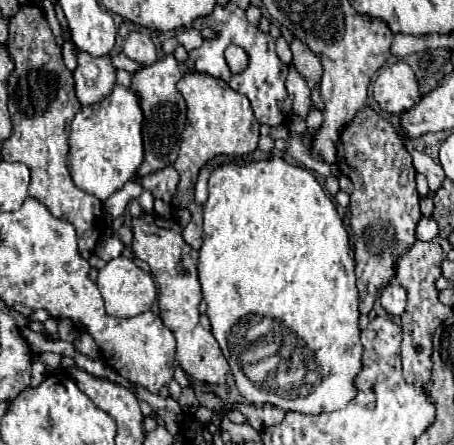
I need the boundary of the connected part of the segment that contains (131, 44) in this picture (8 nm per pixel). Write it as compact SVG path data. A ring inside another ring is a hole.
M131 32L129 38L123 44L123 54L127 54L131 60L139 62L139 64L155 64L157 62L157 50L155 44L151 40L149 34L141 34L141 32Z

